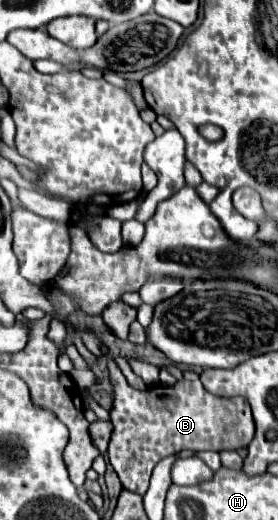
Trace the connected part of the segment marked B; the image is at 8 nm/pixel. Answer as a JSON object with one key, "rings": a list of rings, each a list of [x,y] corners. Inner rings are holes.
{"rings":[[[114,362],[108,364],[110,368],[110,382],[112,382],[112,410],[110,410],[110,420],[114,424],[114,432],[108,445],[108,456],[112,468],[116,470],[122,488],[136,492],[136,494],[146,494],[148,490],[148,480],[152,474],[152,468],[166,456],[172,456],[182,450],[238,450],[246,448],[254,436],[254,418],[250,412],[250,404],[246,398],[220,398],[212,396],[210,392],[204,390],[204,386],[198,382],[190,380],[178,380],[174,386],[150,386],[148,390],[136,390],[132,388],[124,374],[118,370]]]}

